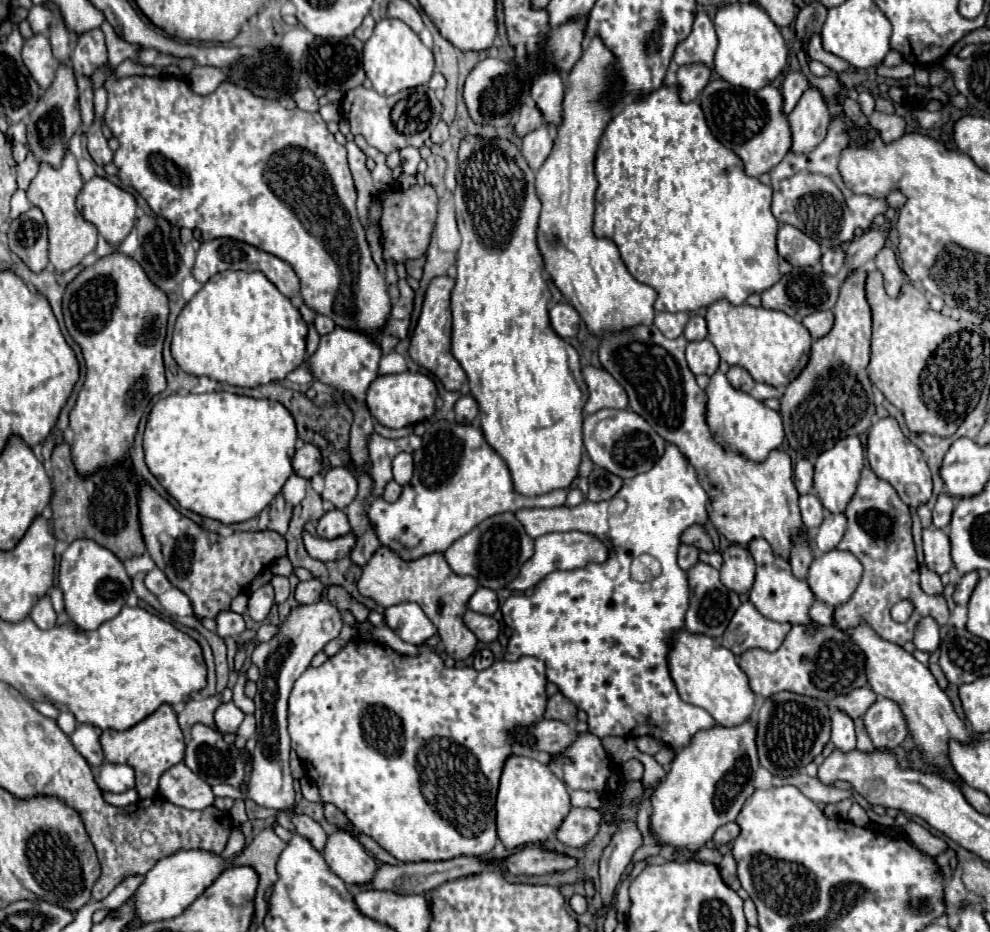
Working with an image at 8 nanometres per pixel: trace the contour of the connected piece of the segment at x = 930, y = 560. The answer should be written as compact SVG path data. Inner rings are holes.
M936 527L924 529L922 531L922 545L924 545L924 555L926 555L928 569L942 575L952 567L950 539L948 539L946 531L936 529Z

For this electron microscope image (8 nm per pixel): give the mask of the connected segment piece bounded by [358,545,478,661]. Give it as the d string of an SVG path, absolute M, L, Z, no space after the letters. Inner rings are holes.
M384 545L376 549L376 553L364 565L362 577L358 579L358 591L364 597L372 597L382 607L406 603L406 601L418 603L426 613L426 617L438 627L438 635L442 637L446 651L450 655L458 653L458 661L468 659L478 643L476 635L466 627L462 619L468 609L468 599L474 595L476 589L478 589L476 577L468 577L468 575L460 577L452 573L442 553L430 553L414 561L404 561Z

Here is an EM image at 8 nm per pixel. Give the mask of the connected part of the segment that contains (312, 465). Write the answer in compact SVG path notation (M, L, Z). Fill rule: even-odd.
M310 443L300 445L300 449L296 449L296 453L292 457L292 467L294 467L294 473L304 479L310 479L316 473L320 473L322 471L322 455L320 455L318 447L310 445Z

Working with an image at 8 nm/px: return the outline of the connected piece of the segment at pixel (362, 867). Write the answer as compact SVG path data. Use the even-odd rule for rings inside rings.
M348 831L328 835L324 859L346 885L360 885L360 881L370 881L372 873L376 873L374 857Z

